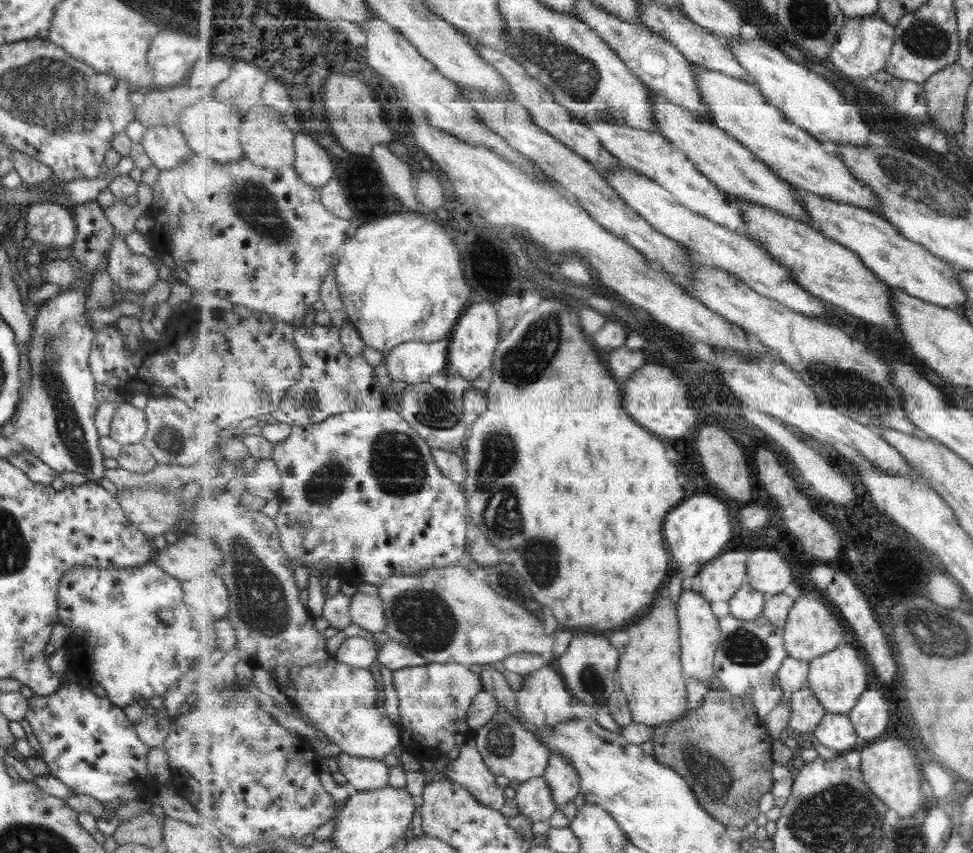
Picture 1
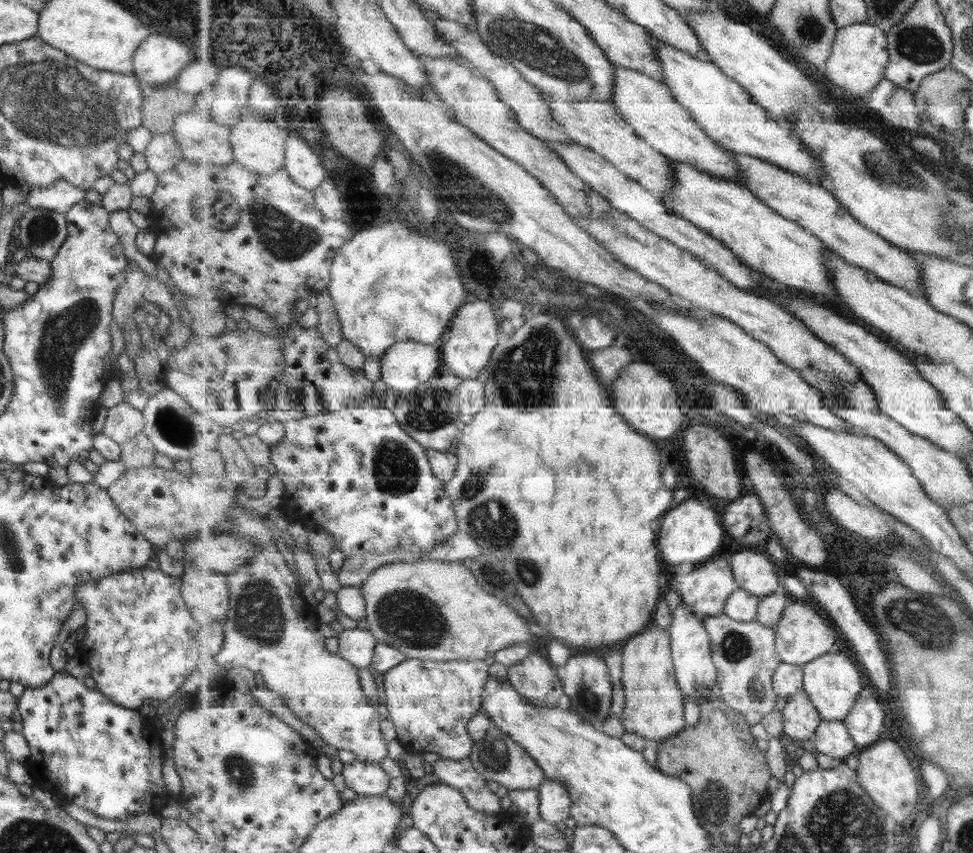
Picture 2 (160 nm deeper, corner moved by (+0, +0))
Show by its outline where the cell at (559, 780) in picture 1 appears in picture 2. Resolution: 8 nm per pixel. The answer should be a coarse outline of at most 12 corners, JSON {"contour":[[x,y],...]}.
{"contour":[[548,778],[538,788],[542,818],[571,817],[567,787]]}

